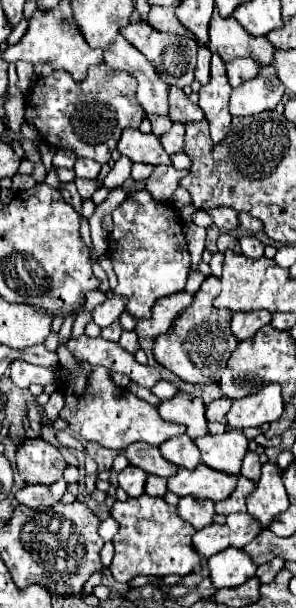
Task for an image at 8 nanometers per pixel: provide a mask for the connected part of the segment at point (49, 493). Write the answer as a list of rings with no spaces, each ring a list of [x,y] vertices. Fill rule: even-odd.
[[[58,480],[52,486],[44,486],[44,484],[34,484],[34,486],[24,486],[22,490],[16,492],[16,500],[20,504],[30,506],[30,508],[38,508],[38,506],[54,506],[56,502],[60,502],[60,498],[64,496],[68,484],[64,480]]]

